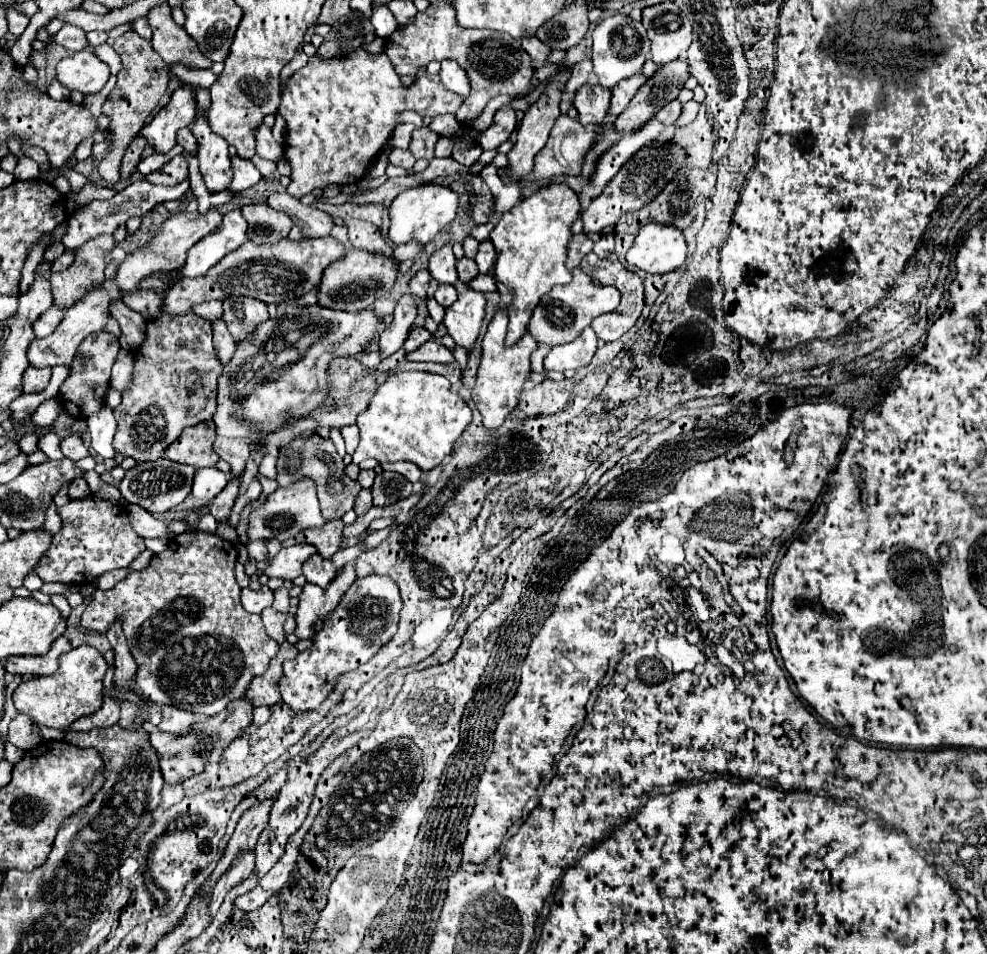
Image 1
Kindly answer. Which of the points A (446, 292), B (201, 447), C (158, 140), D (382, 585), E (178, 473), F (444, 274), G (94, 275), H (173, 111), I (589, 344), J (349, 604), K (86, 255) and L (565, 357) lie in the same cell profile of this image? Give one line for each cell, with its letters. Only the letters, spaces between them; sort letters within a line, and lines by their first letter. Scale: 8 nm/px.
A
B
C H
D J
E
F
G K
I L

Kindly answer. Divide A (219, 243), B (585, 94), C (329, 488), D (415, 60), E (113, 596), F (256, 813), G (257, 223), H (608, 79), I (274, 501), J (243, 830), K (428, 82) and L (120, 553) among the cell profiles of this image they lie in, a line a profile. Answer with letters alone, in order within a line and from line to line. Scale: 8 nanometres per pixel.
A
B
C
D
E
F J
G
H
I
K
L

